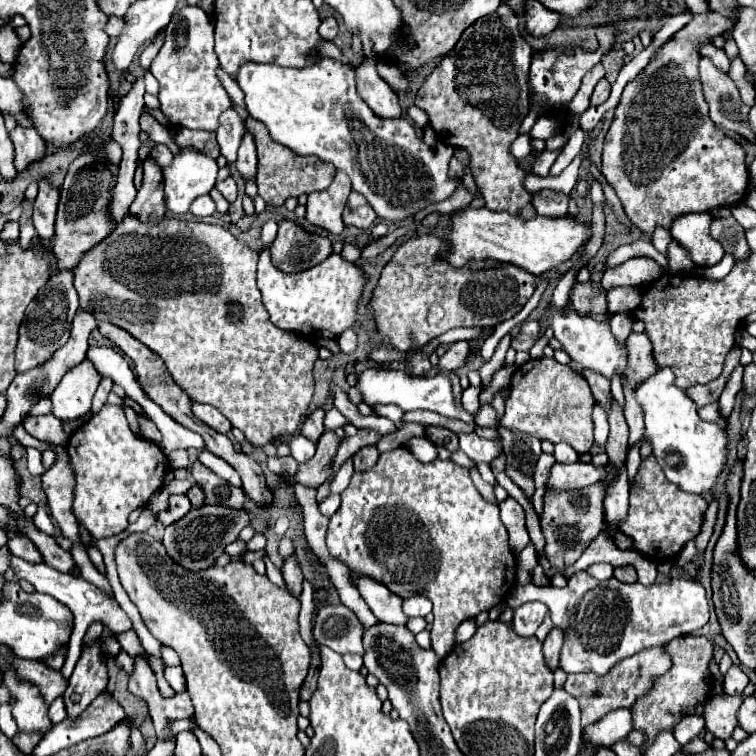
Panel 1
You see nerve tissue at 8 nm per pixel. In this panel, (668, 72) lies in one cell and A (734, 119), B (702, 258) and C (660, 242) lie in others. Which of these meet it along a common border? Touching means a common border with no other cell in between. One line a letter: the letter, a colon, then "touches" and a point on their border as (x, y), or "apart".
A: touches (704, 97)
B: touches (687, 213)
C: touches (661, 228)

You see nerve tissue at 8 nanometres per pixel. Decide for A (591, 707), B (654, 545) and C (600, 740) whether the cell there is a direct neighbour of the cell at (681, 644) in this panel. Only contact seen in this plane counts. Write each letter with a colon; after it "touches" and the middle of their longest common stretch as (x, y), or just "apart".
A: touches (656, 676)
B: apart
C: touches (631, 718)

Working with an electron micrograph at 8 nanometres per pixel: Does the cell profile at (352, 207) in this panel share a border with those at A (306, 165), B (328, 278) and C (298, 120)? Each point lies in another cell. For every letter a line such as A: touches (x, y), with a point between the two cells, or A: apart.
A: apart
B: apart
C: touches (368, 202)

